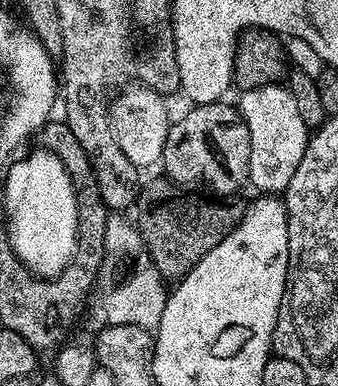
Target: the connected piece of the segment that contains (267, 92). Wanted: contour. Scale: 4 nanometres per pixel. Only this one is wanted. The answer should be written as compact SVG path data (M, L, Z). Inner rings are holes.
M284 84L246 89L240 96L239 112L251 145L248 180L251 185L253 181L254 187L262 194L284 194L287 183L291 183L291 175L295 175L295 167L299 167L299 159L303 159L309 145L310 126L303 123L303 115L299 115L299 107Z

